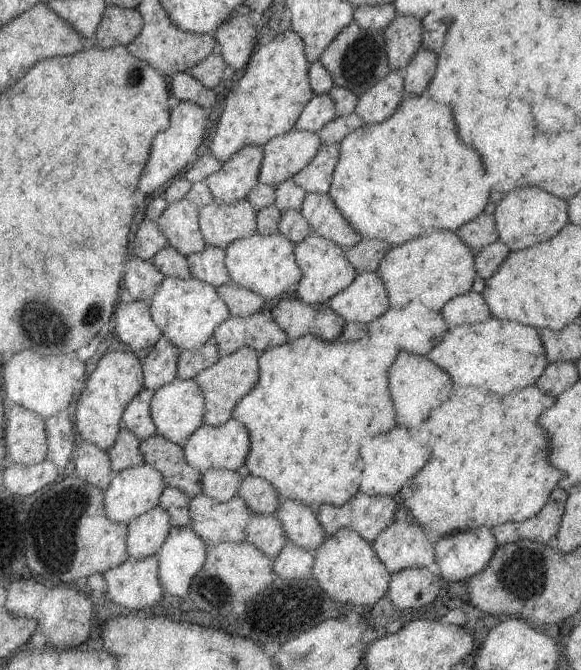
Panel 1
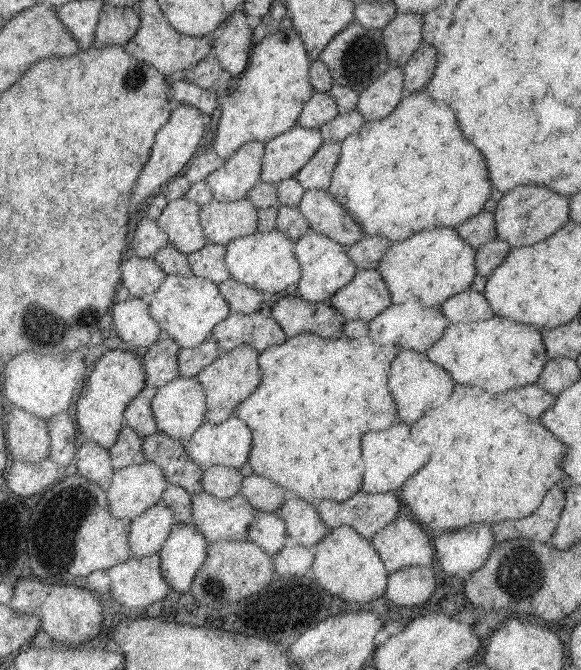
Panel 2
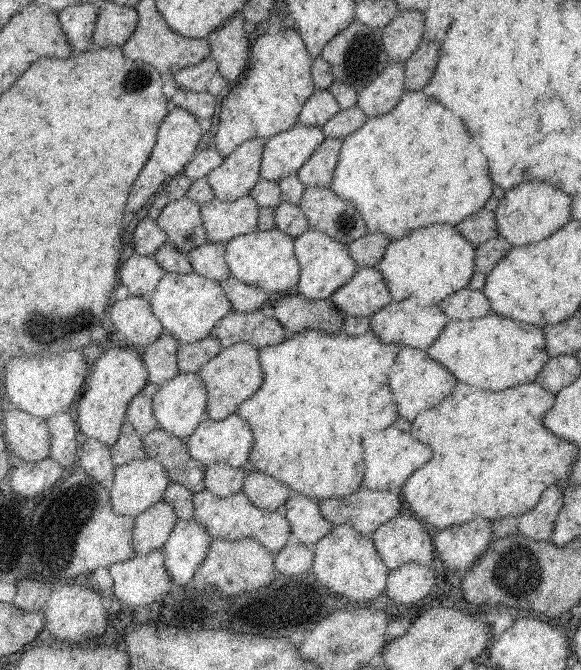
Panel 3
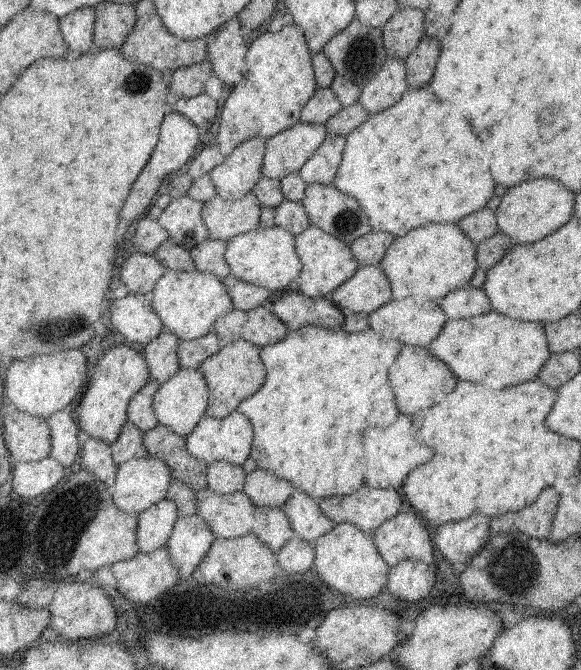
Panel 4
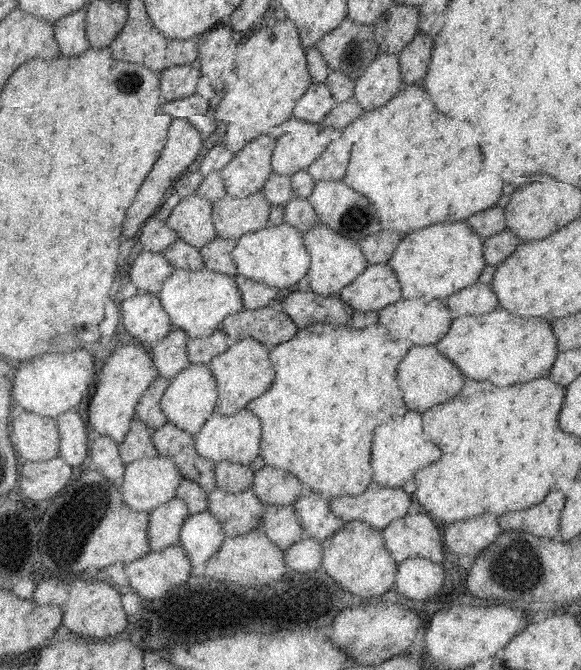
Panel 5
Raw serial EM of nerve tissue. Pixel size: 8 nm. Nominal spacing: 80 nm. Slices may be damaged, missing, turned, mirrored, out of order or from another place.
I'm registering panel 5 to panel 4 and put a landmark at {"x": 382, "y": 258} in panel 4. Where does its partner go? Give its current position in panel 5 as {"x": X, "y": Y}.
{"x": 389, "y": 259}

